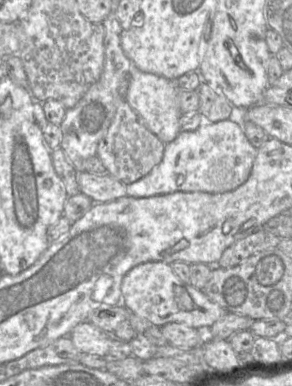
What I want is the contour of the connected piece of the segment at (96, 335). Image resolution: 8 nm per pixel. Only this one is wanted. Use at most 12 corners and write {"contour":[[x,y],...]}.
{"contour":[[89,321],[69,333],[81,353],[107,357],[111,336]]}

